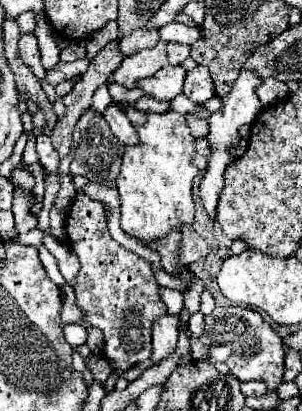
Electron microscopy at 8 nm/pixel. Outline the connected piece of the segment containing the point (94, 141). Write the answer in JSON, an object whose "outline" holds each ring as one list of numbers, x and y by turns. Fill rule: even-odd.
{"outline":[[86,108,74,128,74,140,70,150,72,156,70,174,80,174,96,184,106,182,110,186,116,186,116,178,122,164,122,152,124,152,124,144,112,136,110,126,106,124,106,120,102,120,102,112]]}

